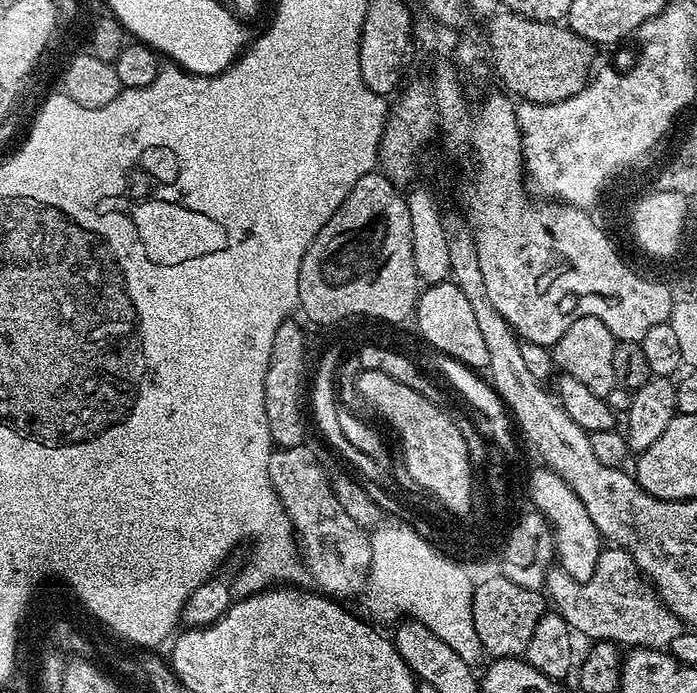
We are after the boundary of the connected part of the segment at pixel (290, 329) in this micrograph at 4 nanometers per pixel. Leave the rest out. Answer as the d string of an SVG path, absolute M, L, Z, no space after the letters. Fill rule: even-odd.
M285 320L275 331L274 340L271 343L270 360L267 362L266 378L263 382L267 428L270 430L273 445L279 448L293 448L304 444L306 440L304 438L306 420L303 412L306 410L306 380L304 384L306 340L301 328L292 322L294 321Z

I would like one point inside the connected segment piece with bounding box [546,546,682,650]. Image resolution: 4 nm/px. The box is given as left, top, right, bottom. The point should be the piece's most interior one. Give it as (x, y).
(617, 603)

